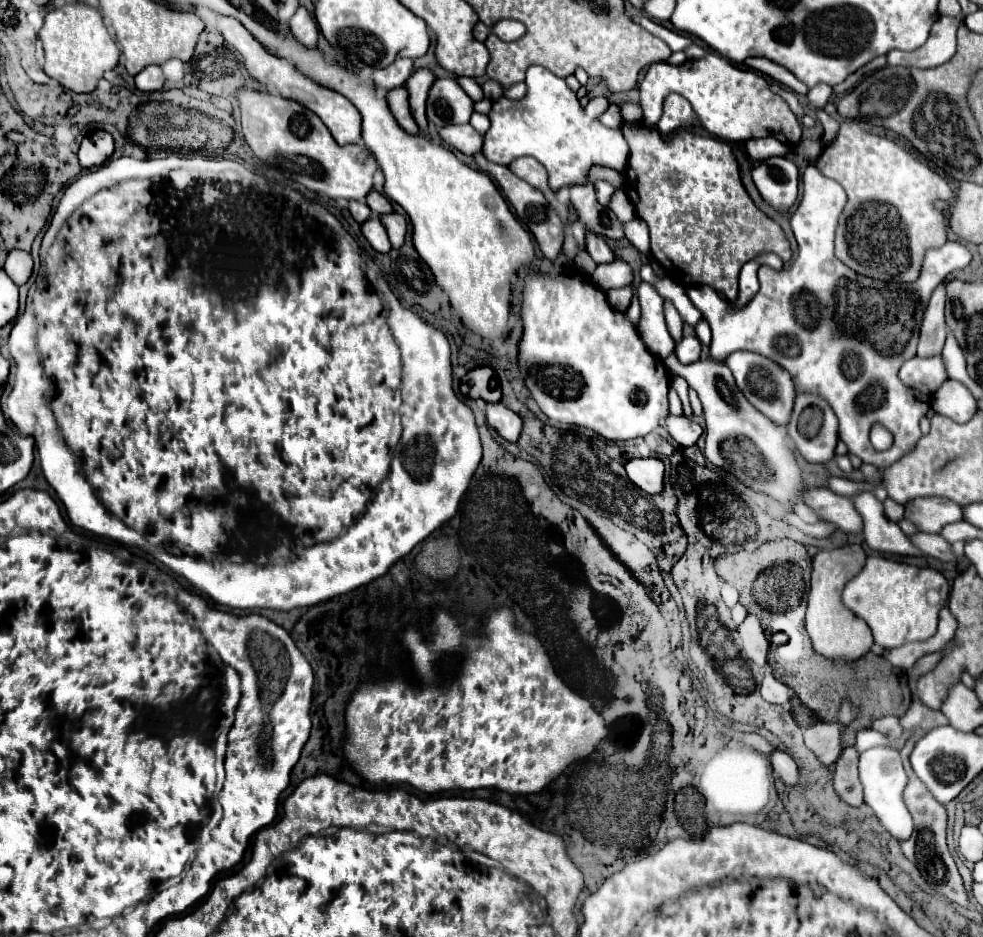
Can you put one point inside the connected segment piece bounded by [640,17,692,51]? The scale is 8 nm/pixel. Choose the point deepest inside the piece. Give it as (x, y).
(676, 41)

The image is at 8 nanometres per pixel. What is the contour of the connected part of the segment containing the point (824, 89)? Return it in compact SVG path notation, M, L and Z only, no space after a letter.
M820 83L820 85L812 87L806 97L808 97L808 101L810 101L814 107L824 107L824 105L830 101L830 95L832 95L832 87Z

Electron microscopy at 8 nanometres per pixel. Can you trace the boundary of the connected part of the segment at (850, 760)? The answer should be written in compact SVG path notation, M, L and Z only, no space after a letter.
M846 747L836 761L834 789L848 805L862 805L862 785L858 779L858 751L854 747Z

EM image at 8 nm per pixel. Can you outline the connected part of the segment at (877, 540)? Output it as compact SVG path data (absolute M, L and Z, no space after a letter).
M872 491L858 493L854 497L854 507L862 517L862 535L870 549L896 555L922 555L910 545L910 539L902 529L884 515L884 505Z

